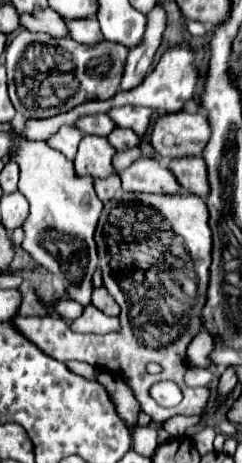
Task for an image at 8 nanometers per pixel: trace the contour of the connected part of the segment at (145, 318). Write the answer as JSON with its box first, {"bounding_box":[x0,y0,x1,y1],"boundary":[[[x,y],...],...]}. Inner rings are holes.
{"bounding_box":[16,192,212,422],"boundary":[[[128,192],[116,196],[104,206],[104,212],[98,220],[96,246],[104,288],[120,308],[126,308],[120,314],[122,332],[104,336],[78,334],[72,332],[70,326],[58,316],[16,316],[16,326],[42,352],[52,350],[54,360],[80,360],[124,376],[140,402],[140,410],[146,412],[154,422],[166,422],[176,414],[202,414],[210,402],[208,388],[188,388],[182,378],[186,372],[186,346],[202,330],[200,312],[206,302],[208,286],[212,234],[208,228],[208,208],[204,200],[188,192]],[[118,208],[126,212],[122,218],[116,216]],[[118,300],[130,300],[130,312],[128,304],[120,304]],[[114,358],[120,366],[114,366]],[[148,362],[158,362],[164,372],[158,376],[146,376]],[[162,380],[176,382],[182,390],[184,398],[178,406],[162,408],[152,400],[150,386]]]}

